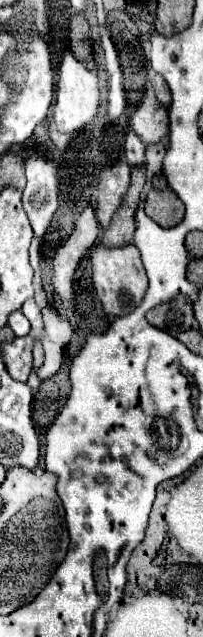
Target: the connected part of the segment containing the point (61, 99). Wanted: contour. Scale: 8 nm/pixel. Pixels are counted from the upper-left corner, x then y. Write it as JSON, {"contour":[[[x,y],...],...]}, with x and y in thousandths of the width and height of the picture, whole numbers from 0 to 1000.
{"contour":[[[320,83],[291,102],[291,127],[281,127],[281,159],[261,168],[261,190],[300,209],[369,209],[399,199],[399,190],[458,190],[488,174],[488,130],[478,118],[419,108],[350,83]]]}

